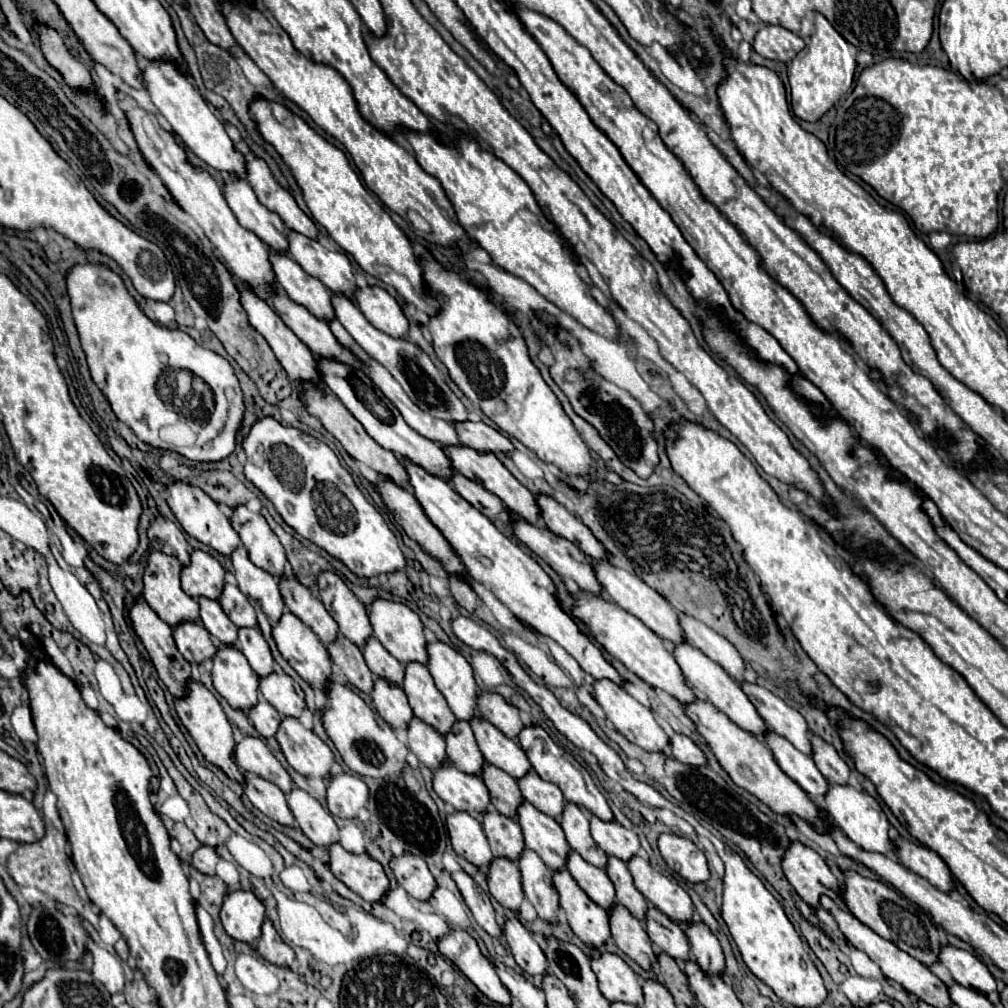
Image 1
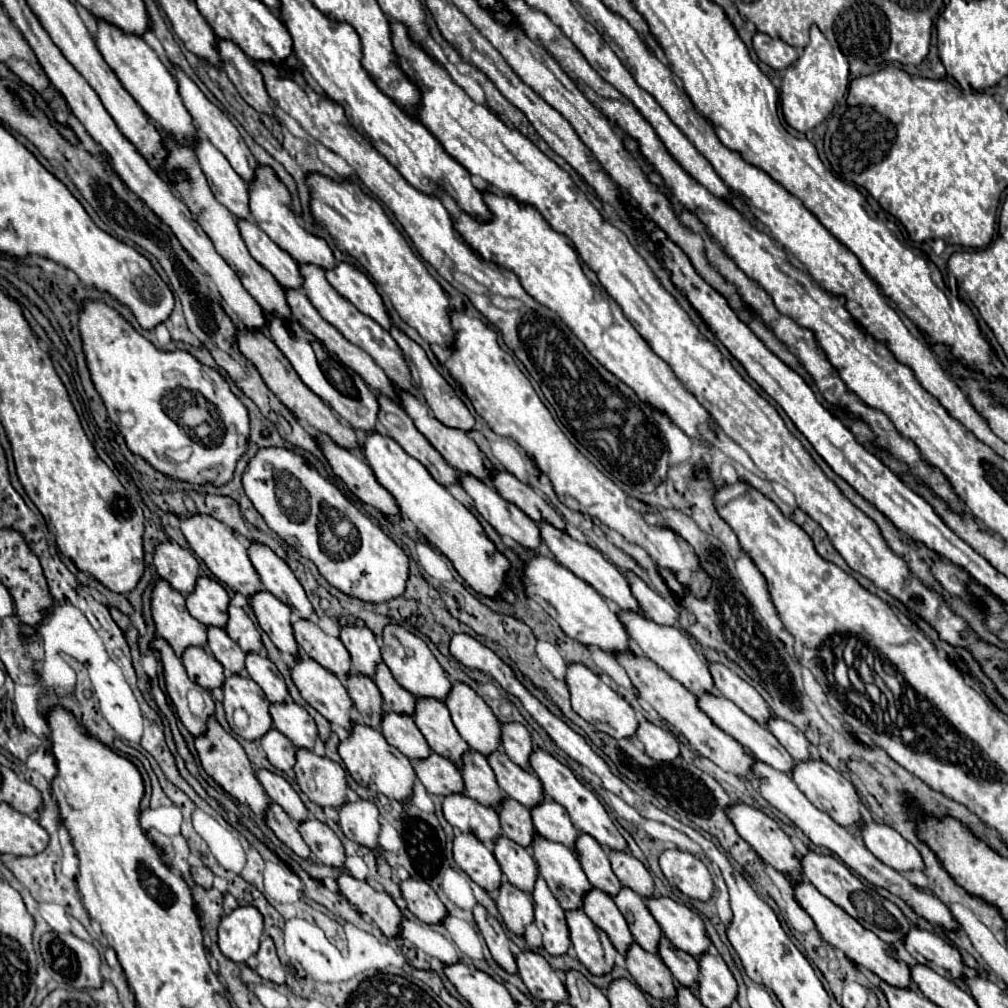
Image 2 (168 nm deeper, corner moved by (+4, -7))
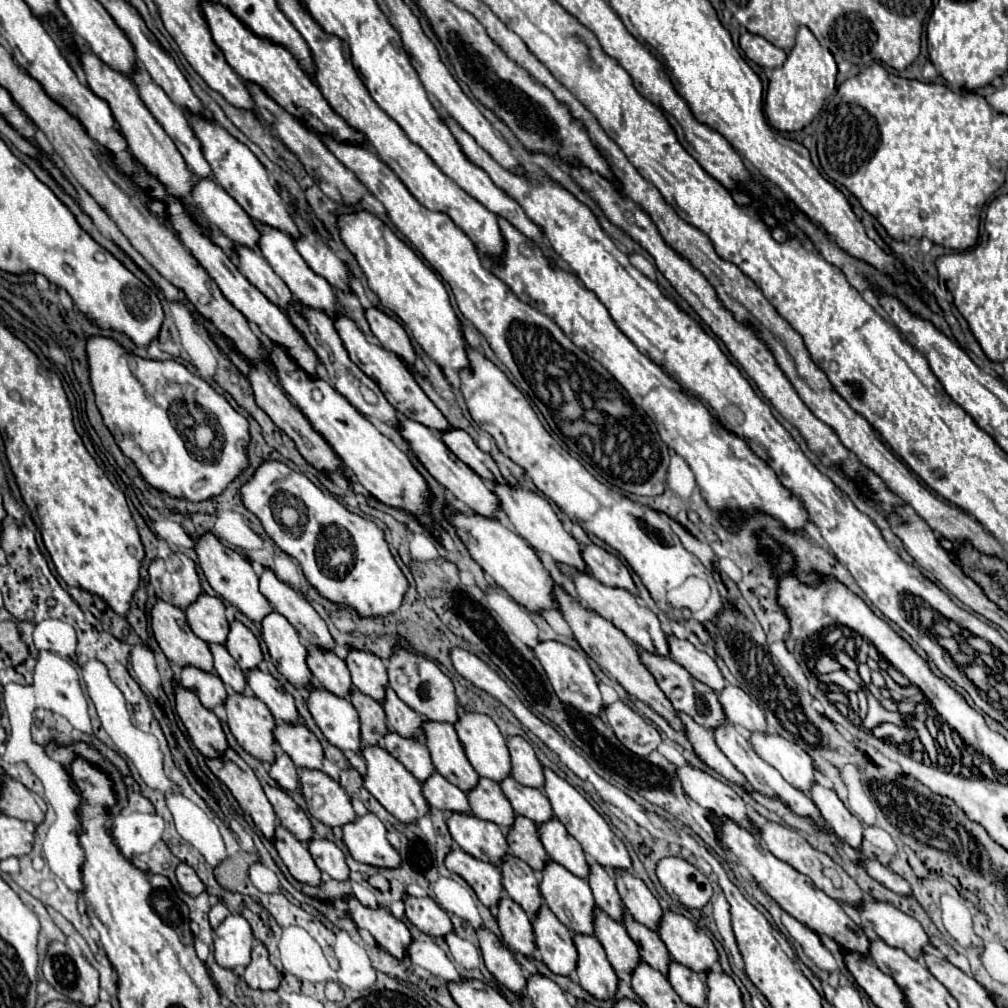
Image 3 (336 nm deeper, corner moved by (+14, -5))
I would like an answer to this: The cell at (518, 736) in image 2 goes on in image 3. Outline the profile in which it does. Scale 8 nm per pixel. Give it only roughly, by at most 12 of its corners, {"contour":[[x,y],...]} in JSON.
{"contour":[[520,736],[506,740],[512,778],[524,786],[544,786],[542,764]]}

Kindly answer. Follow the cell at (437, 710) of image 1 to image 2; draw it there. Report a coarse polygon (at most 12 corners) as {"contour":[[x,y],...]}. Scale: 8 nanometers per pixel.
{"contour":[[418,698],[414,722],[432,752],[458,770],[470,750],[452,724],[450,710]]}

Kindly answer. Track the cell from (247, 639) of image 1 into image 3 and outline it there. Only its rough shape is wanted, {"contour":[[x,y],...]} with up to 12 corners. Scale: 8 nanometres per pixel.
{"contour":[[246,672],[246,684],[278,722],[298,722],[294,698],[270,672]]}

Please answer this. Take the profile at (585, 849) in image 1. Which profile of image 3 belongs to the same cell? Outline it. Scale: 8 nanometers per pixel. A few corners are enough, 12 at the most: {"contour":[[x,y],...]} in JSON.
{"contour":[[590,864],[588,884],[596,906],[622,920],[622,900],[600,864]]}

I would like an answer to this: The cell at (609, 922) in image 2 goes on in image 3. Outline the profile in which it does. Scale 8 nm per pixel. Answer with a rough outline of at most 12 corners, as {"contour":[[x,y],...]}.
{"contour":[[594,910],[594,936],[616,972],[632,972],[638,946],[618,920]]}

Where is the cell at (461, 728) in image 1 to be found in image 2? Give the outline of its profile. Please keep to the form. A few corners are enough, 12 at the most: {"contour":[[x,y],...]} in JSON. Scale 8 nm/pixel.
{"contour":[[464,754],[466,796],[482,806],[500,808],[500,790],[488,760]]}

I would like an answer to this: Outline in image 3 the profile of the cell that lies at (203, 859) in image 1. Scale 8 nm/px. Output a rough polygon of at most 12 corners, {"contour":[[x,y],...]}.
{"contour":[[178,864],[176,878],[190,896],[204,892],[202,880],[188,864]]}

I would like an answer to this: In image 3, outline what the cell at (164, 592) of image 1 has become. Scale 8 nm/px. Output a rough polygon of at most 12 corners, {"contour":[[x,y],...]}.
{"contour":[[156,600],[154,638],[178,666],[214,668],[182,608]]}

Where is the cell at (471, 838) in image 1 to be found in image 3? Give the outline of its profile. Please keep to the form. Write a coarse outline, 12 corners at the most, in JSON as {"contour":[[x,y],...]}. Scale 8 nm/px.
{"contour":[[454,846],[444,864],[484,906],[504,892],[498,866]]}

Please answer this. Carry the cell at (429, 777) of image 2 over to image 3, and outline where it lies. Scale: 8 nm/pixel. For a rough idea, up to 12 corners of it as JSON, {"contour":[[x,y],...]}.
{"contour":[[438,772],[422,782],[430,806],[470,812],[466,794]]}

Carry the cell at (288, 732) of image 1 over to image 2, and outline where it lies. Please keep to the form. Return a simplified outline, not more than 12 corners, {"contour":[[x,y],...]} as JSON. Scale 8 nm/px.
{"contour":[[296,750],[298,786],[314,804],[348,802],[340,764]]}

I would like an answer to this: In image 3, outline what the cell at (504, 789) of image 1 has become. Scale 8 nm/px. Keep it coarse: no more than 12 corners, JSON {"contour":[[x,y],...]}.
{"contour":[[516,814],[506,834],[510,854],[534,870],[548,854],[536,824]]}

